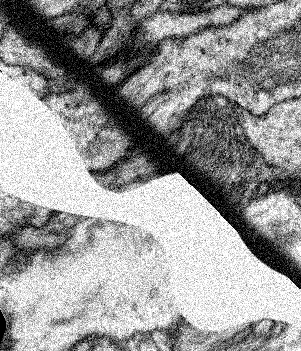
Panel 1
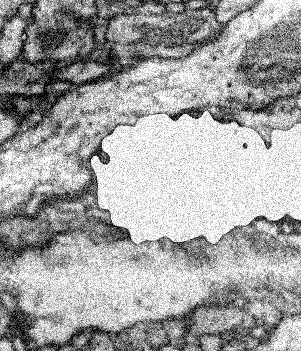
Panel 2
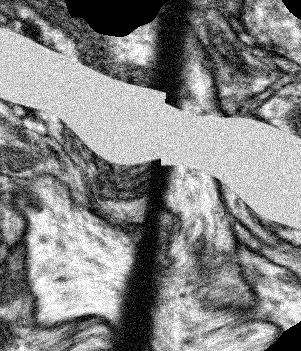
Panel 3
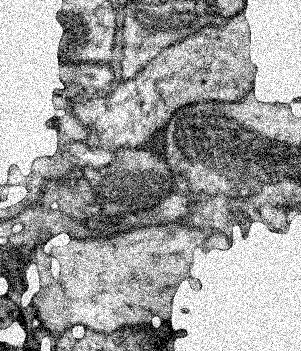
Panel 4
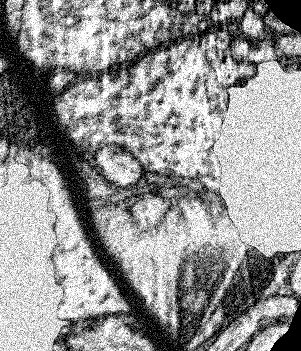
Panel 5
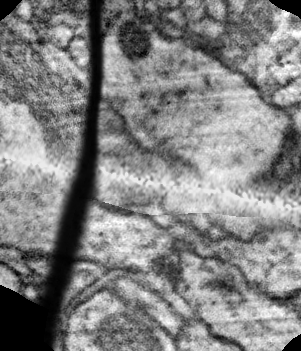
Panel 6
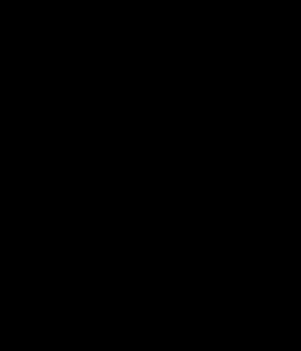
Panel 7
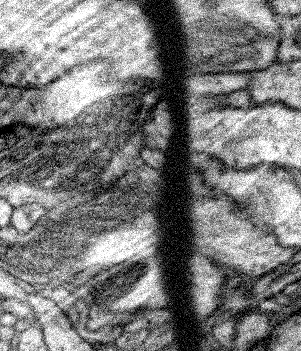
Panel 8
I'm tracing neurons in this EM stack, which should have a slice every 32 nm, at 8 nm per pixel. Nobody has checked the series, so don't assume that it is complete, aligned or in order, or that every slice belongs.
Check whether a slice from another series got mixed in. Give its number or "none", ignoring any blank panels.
5

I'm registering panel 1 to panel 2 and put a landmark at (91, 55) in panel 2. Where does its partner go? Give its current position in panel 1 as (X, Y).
(97, 56)

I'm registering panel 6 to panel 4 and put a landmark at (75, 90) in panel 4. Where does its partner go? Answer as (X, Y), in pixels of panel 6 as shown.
(162, 293)

